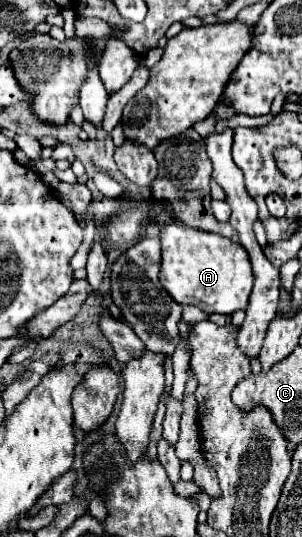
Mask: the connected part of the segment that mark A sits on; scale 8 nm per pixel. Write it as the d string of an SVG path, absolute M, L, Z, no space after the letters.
M171 223L161 231L161 271L159 281L181 305L197 305L205 313L231 315L247 307L253 287L253 273L247 251L231 239Z

